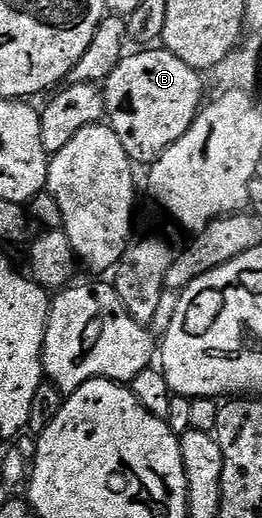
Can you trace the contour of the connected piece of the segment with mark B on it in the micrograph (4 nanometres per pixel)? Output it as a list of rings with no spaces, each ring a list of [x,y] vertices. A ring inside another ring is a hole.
[[[138,49],[135,55],[127,54],[104,80],[108,126],[120,137],[124,153],[131,163],[149,165],[194,124],[203,106],[202,79],[180,57],[165,49]]]

